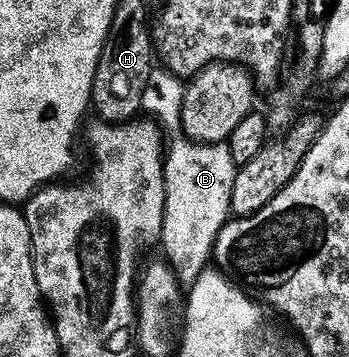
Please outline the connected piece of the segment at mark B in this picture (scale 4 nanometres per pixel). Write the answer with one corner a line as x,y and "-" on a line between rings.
154,67
142,91
141,110
156,122
166,138
163,175
164,213
163,229
159,240
160,248
162,247
164,251
162,255
165,262
174,270
181,286
189,287
195,283
201,271
207,268
217,233
229,220
230,194
231,188
234,187
234,175
238,166
234,163
233,156
230,155
229,147
225,142
196,142
185,135
181,127
184,86
183,80
167,69

